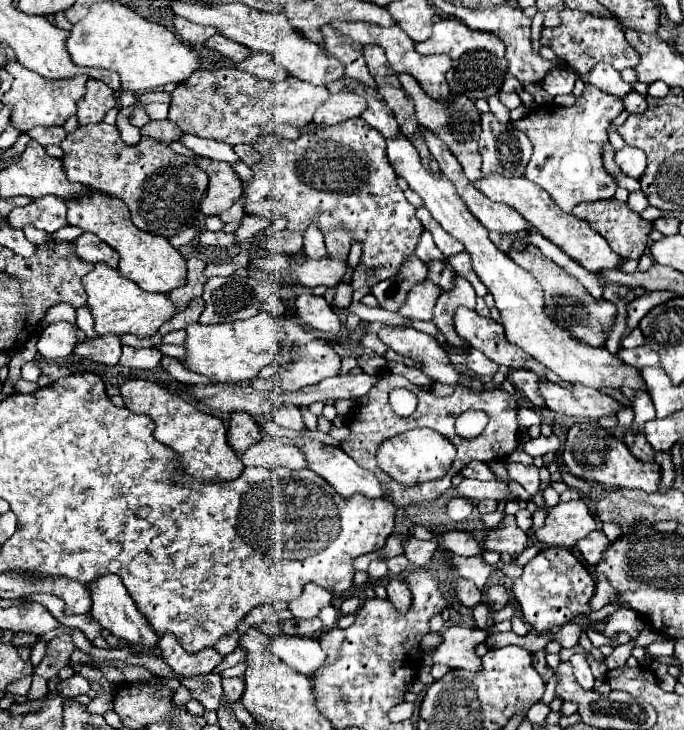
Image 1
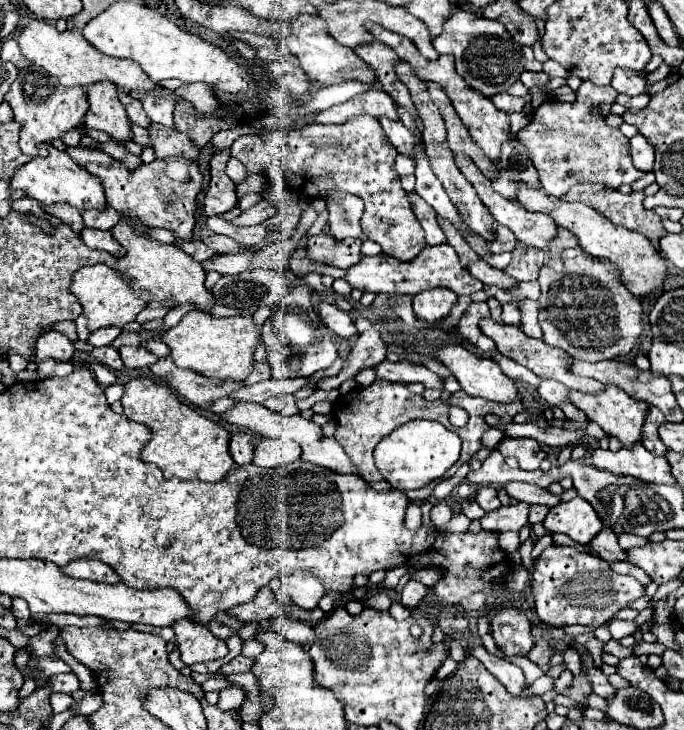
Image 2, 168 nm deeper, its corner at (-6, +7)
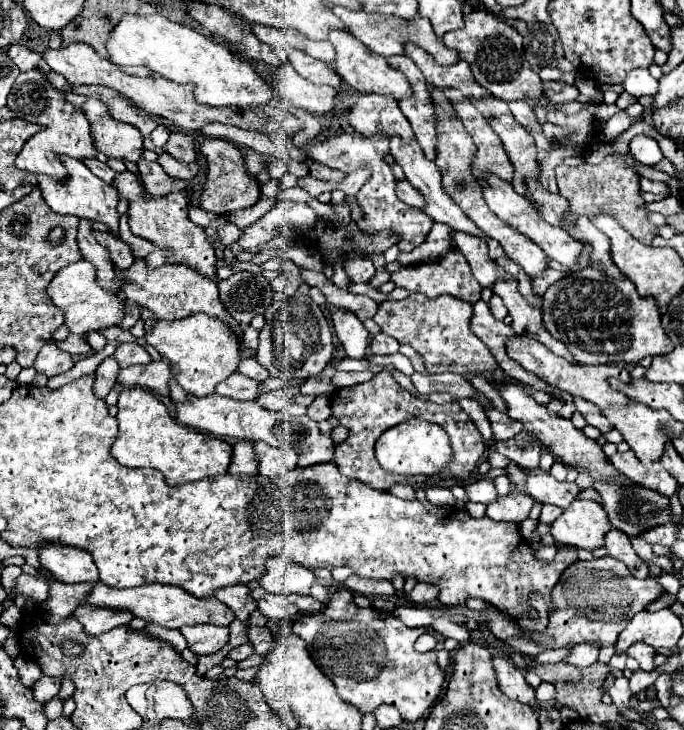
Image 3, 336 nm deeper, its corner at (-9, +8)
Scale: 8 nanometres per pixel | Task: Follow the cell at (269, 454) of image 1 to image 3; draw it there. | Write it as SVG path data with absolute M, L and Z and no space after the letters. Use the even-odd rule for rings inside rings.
M257 442L255 456L259 462L259 474L267 478L277 478L297 466L297 452L293 448L273 448L265 442Z

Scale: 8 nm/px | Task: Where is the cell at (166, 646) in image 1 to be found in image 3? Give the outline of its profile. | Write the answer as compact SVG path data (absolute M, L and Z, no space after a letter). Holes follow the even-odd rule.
M199 624L199 626L181 626L181 634L185 636L191 652L199 654L213 654L221 650L229 640L227 626L213 626L213 624Z

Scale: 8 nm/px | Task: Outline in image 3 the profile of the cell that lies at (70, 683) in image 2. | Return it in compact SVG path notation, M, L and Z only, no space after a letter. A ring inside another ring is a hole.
M41 676L41 678L33 684L33 688L31 688L31 690L33 690L33 698L35 698L37 702L45 704L45 702L49 702L51 698L55 698L55 696L57 696L59 688L61 688L61 678Z

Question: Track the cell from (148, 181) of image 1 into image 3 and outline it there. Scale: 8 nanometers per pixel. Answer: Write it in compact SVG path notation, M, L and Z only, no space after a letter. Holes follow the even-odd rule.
M123 172L115 178L117 190L123 198L129 200L129 226L135 236L149 240L157 248L171 250L167 264L185 264L199 272L201 276L217 282L217 256L211 246L209 236L197 224L193 224L187 216L187 196L183 192L169 194L165 198L143 198L145 188L135 180L135 174Z

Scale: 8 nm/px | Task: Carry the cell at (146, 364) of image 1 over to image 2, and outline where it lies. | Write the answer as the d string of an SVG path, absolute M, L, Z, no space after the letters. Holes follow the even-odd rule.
M120 347L120 357L124 361L124 367L128 367L128 369L150 367L158 361L158 357L152 351L148 351L146 347Z

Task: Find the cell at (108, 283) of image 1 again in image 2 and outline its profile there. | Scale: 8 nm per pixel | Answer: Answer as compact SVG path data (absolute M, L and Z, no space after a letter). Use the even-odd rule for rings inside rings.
M90 265L76 271L70 291L80 299L84 315L88 317L90 331L96 331L100 327L124 327L126 323L136 321L136 315L148 307L144 299L140 299L134 289L128 285L128 281L108 265Z

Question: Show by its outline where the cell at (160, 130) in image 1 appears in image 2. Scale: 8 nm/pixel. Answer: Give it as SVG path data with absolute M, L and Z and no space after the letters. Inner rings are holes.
M150 123L146 129L152 141L152 149L158 159L168 159L168 157L188 157L196 159L200 149L192 143L192 139L186 133L176 131L174 127L164 127L160 123Z

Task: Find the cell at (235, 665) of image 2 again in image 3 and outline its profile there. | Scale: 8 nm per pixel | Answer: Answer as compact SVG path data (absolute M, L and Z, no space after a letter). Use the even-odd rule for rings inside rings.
M245 642L245 644L241 644L241 646L237 646L237 648L233 648L227 656L231 658L231 660L235 660L235 662L239 662L239 660L245 660L245 658L249 658L253 654L253 646L249 644L249 642Z

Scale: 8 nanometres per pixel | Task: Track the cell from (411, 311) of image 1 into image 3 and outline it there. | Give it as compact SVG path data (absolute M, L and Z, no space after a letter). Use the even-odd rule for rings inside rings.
M409 294L405 300L387 300L381 303L375 322L381 332L395 338L399 344L409 344L425 360L427 372L453 372L453 374L495 374L499 370L489 348L471 332L469 322L473 318L473 306L455 296L443 296L427 300L423 294Z

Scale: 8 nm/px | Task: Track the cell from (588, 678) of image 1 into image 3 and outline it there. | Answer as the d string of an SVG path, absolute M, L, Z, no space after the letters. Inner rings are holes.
M617 678L615 684L609 688L609 696L613 698L613 704L617 708L629 708L629 700L633 698L633 692L629 688L627 678Z

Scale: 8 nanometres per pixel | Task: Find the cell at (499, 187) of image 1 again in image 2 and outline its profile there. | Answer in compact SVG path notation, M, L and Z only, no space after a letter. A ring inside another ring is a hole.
M516 183L516 201L528 211L548 213L558 227L564 227L578 237L580 247L588 255L612 261L620 271L620 281L628 287L628 291L632 291L632 295L646 297L662 285L662 281L666 277L666 263L660 257L660 253L648 243L648 239L644 239L644 235L628 231L624 227L614 227L612 223L608 223L608 219L604 219L600 213L592 211L592 207L588 207L588 205L566 203L564 199L550 197L540 189L528 187L526 183Z

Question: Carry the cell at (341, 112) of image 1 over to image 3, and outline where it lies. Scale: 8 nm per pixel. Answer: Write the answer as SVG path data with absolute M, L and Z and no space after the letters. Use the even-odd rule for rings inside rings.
M361 94L357 104L347 114L349 124L363 136L385 134L387 138L399 136L405 144L415 140L413 128L399 110L399 104L393 98L379 94Z

